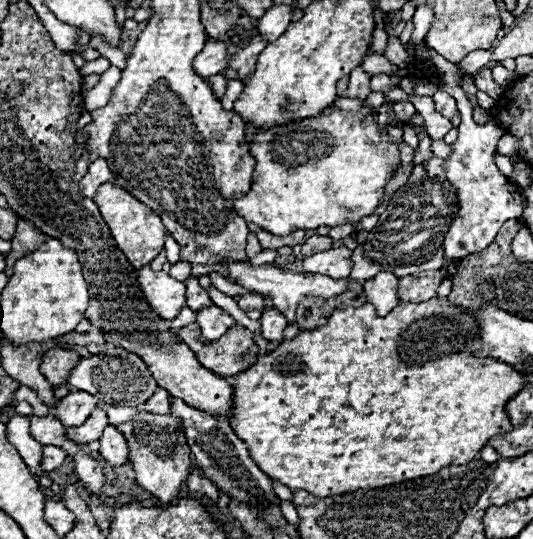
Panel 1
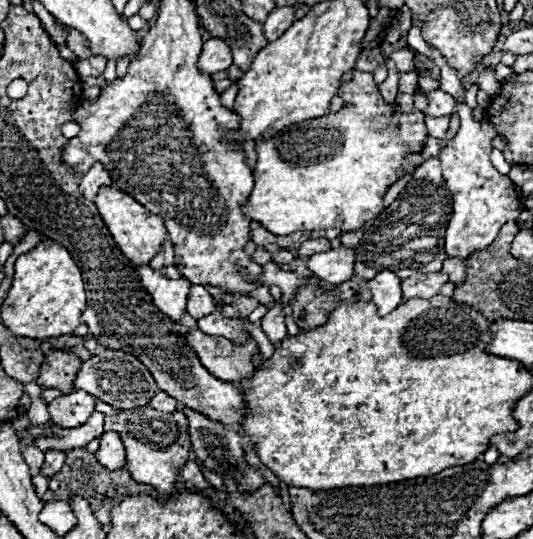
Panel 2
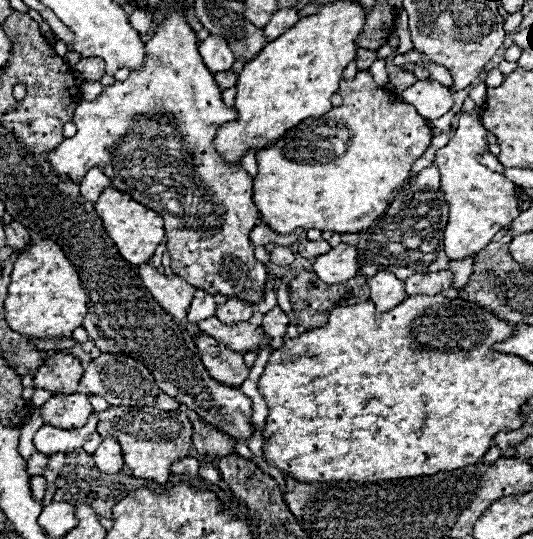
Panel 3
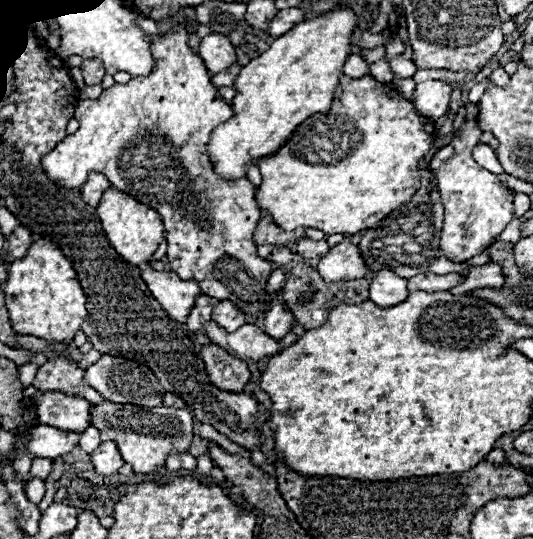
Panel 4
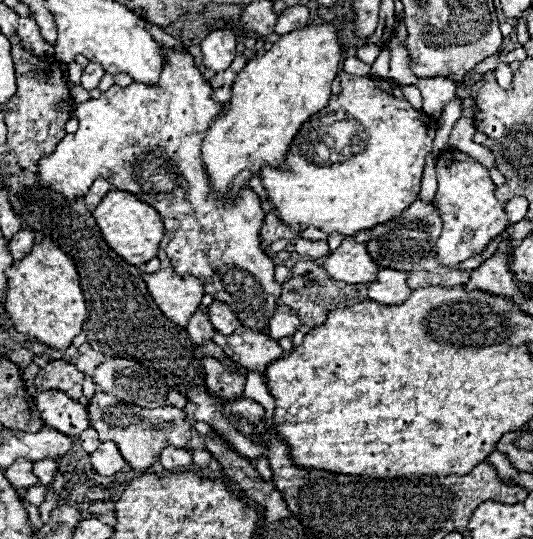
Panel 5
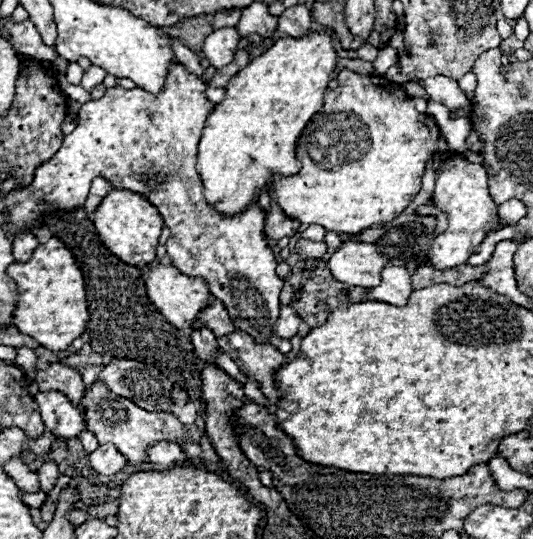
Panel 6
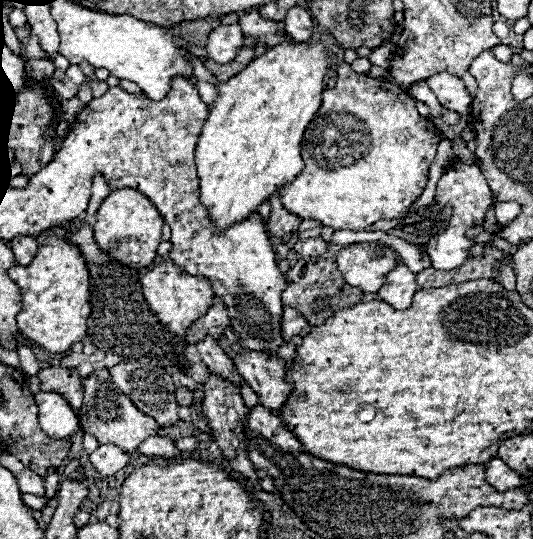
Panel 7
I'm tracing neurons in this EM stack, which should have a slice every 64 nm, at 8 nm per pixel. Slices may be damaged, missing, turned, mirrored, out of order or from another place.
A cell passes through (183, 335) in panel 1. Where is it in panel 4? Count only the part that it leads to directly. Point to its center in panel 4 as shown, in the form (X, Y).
(228, 374)

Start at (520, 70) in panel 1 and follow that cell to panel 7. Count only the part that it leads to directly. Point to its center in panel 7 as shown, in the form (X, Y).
(532, 41)

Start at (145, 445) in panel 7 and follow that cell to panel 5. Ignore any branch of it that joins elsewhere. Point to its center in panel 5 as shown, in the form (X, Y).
(170, 458)

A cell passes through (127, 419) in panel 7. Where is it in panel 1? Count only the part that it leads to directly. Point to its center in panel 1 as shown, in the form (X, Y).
(159, 453)

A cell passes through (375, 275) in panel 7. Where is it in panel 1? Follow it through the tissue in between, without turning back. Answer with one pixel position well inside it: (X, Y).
(336, 264)

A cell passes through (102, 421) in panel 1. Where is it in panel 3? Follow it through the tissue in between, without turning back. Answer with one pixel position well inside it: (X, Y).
(49, 441)

